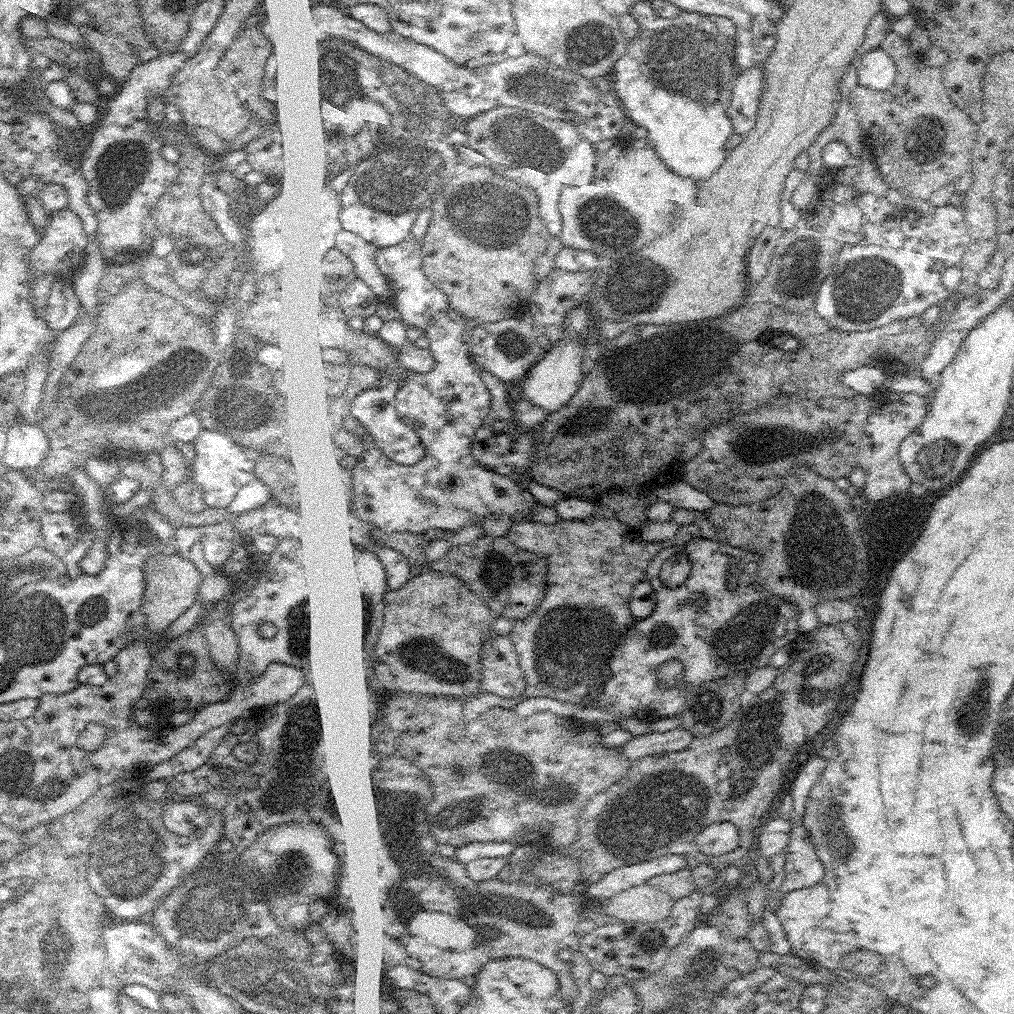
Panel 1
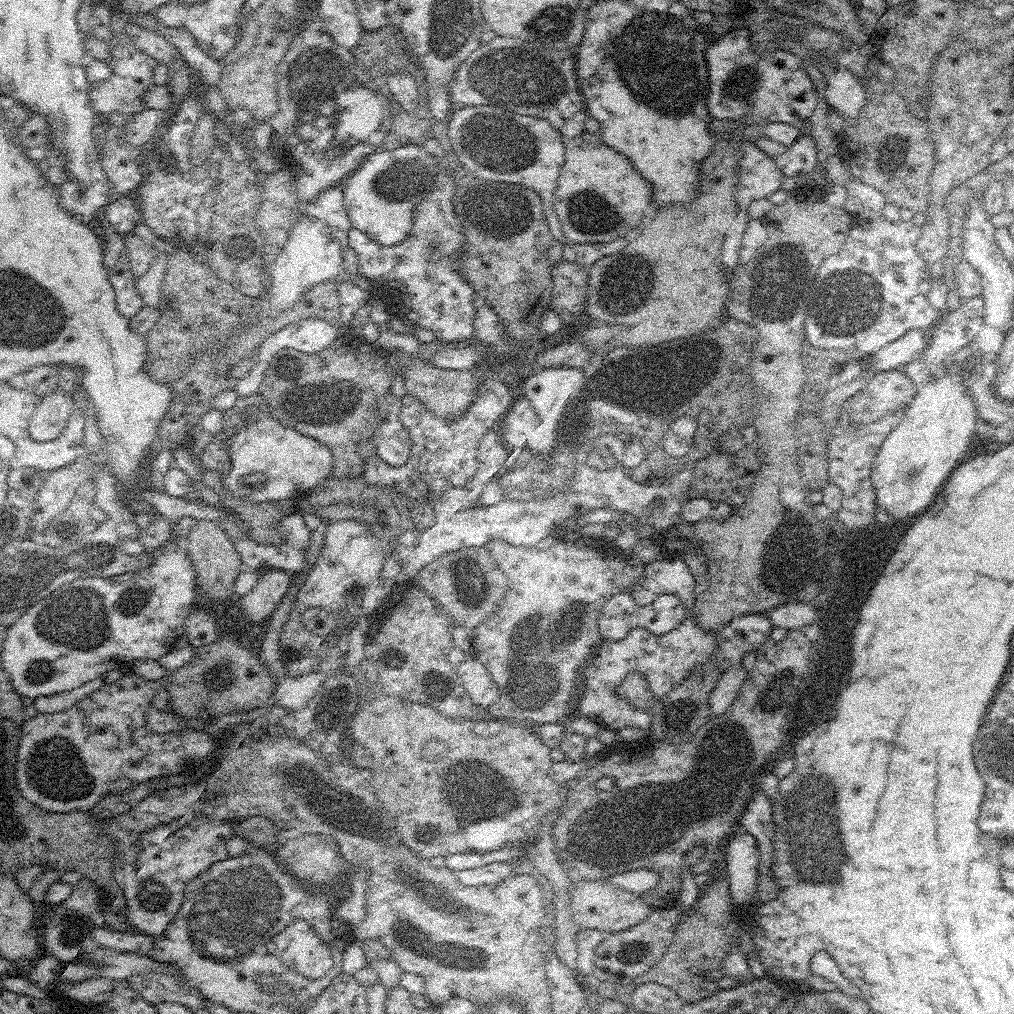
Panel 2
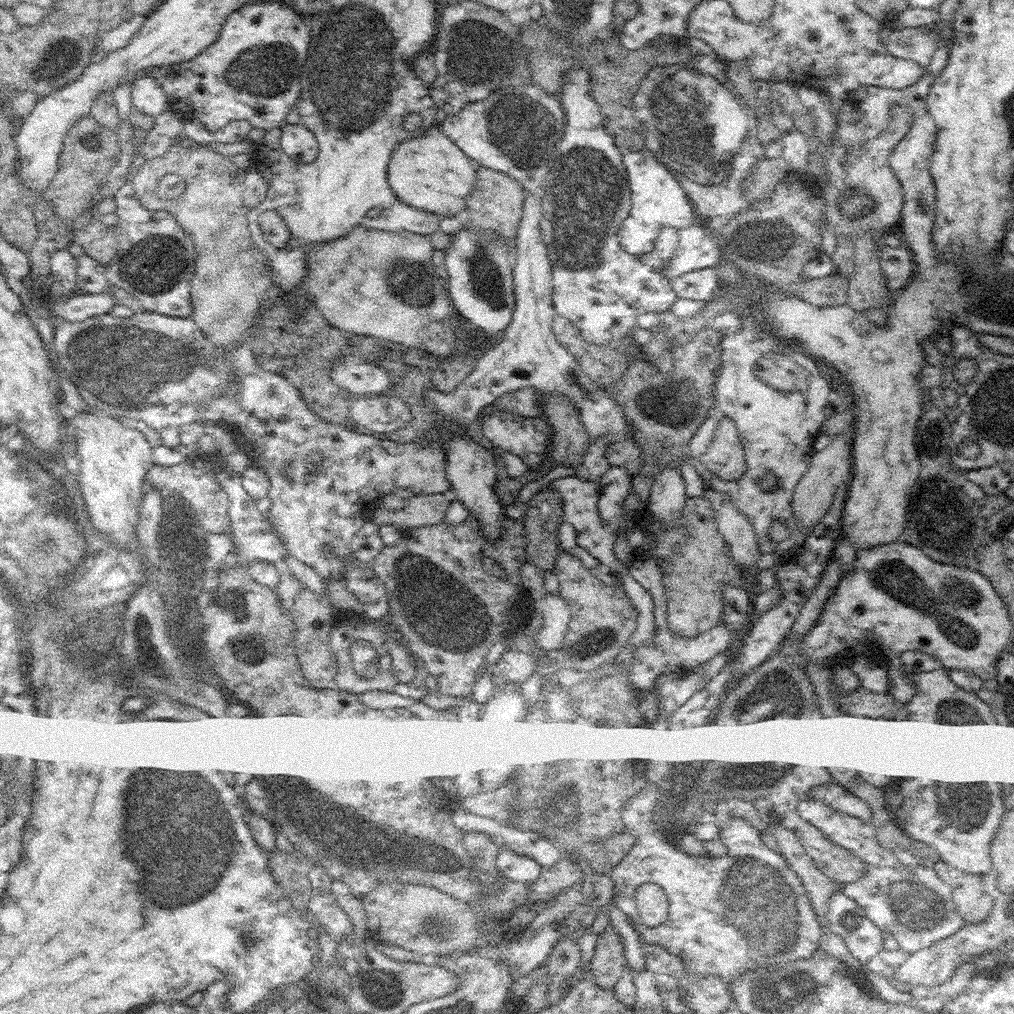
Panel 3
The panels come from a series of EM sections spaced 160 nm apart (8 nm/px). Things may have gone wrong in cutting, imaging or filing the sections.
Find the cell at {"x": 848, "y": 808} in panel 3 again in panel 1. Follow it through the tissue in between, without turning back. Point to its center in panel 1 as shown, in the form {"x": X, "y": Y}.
{"x": 25, "y": 772}

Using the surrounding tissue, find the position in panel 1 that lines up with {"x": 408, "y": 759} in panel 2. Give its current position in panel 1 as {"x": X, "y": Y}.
{"x": 429, "y": 744}

